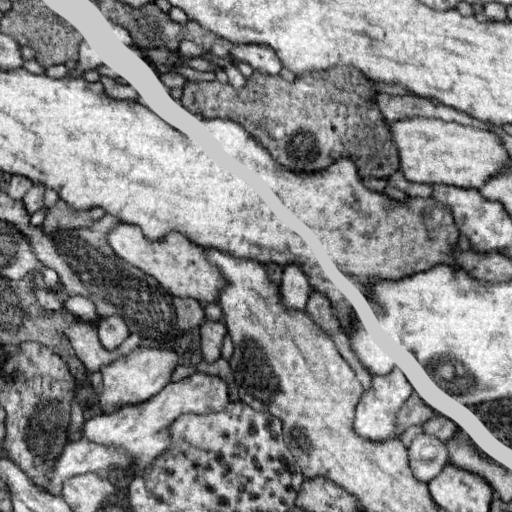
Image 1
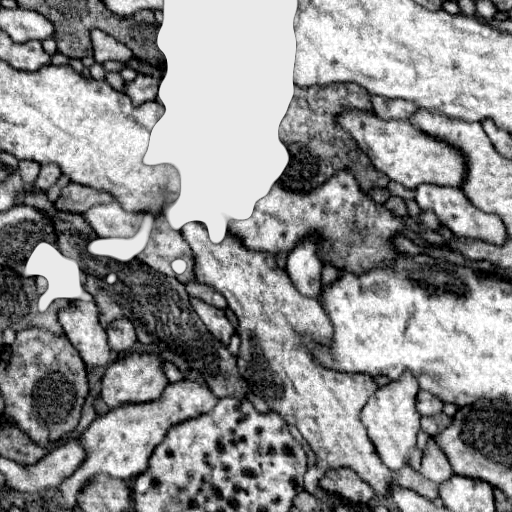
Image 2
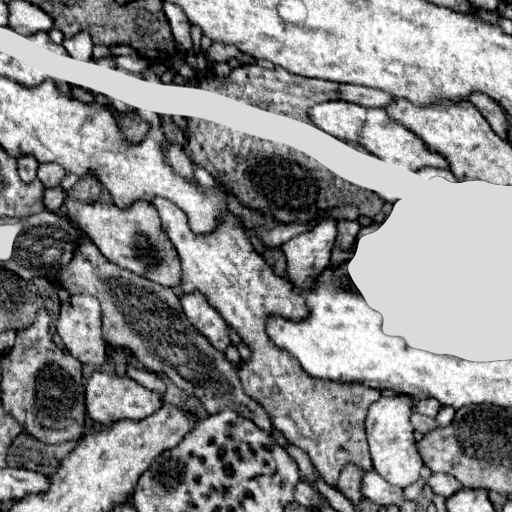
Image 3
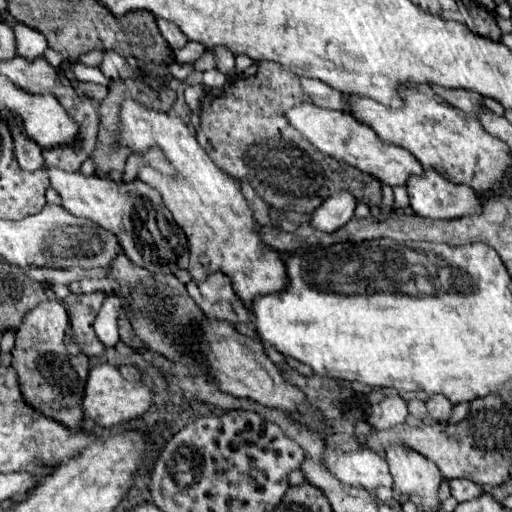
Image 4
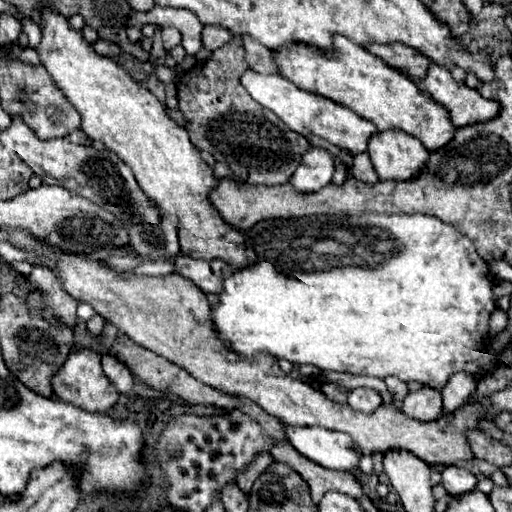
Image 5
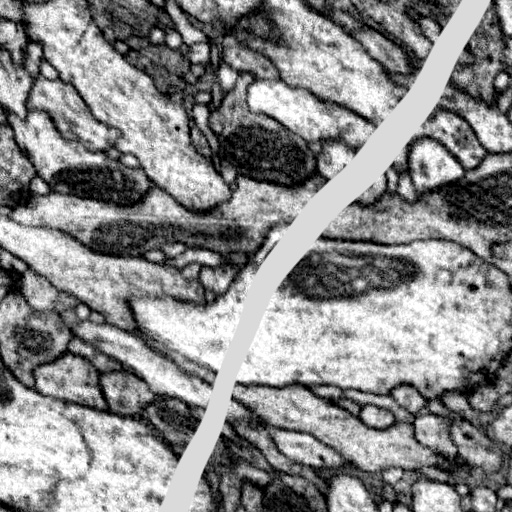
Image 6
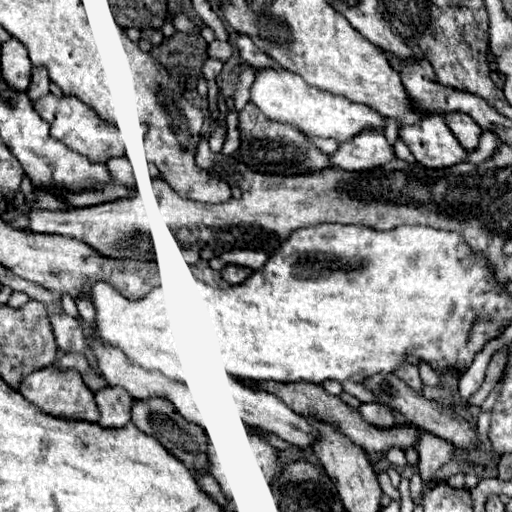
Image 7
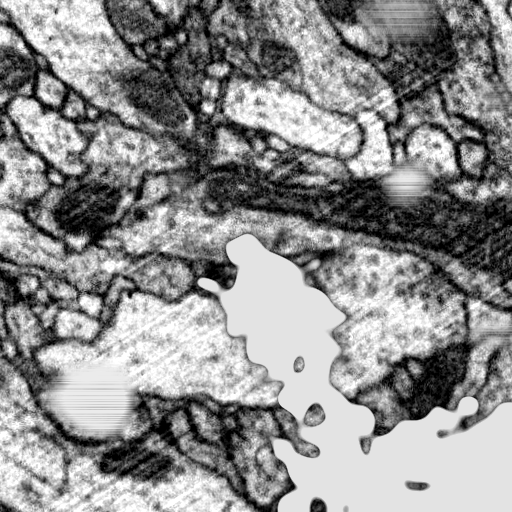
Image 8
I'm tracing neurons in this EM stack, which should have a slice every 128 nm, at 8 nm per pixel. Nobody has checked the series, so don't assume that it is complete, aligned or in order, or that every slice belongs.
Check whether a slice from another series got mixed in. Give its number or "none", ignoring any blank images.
none

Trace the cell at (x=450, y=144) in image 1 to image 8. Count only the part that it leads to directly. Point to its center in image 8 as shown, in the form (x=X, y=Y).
(x=265, y=105)

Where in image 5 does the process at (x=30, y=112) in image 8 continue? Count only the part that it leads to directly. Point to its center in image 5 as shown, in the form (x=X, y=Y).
(x=99, y=175)

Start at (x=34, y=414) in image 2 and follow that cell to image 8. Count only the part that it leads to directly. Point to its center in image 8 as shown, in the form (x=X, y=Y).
(x=24, y=324)

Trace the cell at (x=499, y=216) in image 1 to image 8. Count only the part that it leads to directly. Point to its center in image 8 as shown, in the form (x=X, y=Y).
(x=428, y=149)

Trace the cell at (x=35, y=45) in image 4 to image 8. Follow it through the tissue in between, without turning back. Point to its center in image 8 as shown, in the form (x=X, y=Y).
(x=75, y=108)

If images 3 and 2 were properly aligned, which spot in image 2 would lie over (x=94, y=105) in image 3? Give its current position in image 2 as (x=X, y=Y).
(x=97, y=94)

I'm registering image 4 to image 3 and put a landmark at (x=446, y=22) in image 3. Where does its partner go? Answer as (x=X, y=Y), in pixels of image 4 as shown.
(x=442, y=28)

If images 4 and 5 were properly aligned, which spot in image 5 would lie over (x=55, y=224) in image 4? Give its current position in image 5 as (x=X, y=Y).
(x=39, y=208)

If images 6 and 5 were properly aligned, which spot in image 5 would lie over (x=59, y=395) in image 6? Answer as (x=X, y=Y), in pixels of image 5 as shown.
(x=62, y=393)

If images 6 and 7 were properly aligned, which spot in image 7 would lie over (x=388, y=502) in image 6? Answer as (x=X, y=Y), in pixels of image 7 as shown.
(x=394, y=496)

